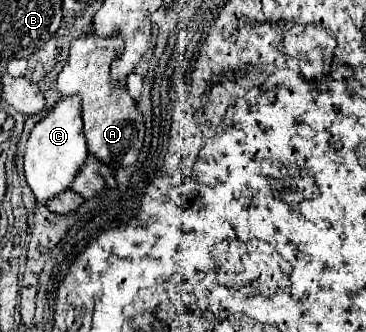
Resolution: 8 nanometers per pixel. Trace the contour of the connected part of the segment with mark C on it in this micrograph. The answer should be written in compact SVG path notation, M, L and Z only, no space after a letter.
M79 97L59 99L57 105L33 127L25 149L25 179L37 201L45 205L59 193L71 189L71 183L85 165L87 155L89 151L83 135Z

